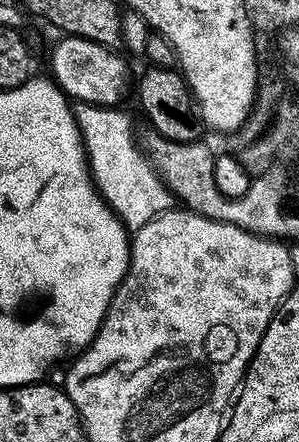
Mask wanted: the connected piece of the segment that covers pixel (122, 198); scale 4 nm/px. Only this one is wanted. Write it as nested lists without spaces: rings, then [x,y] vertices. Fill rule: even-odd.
[[[82,103],[74,108],[83,150],[87,152],[87,166],[91,168],[91,182],[106,199],[112,211],[123,221],[128,232],[139,231],[153,217],[172,210],[173,196],[142,146],[135,144],[131,119],[114,106]]]

